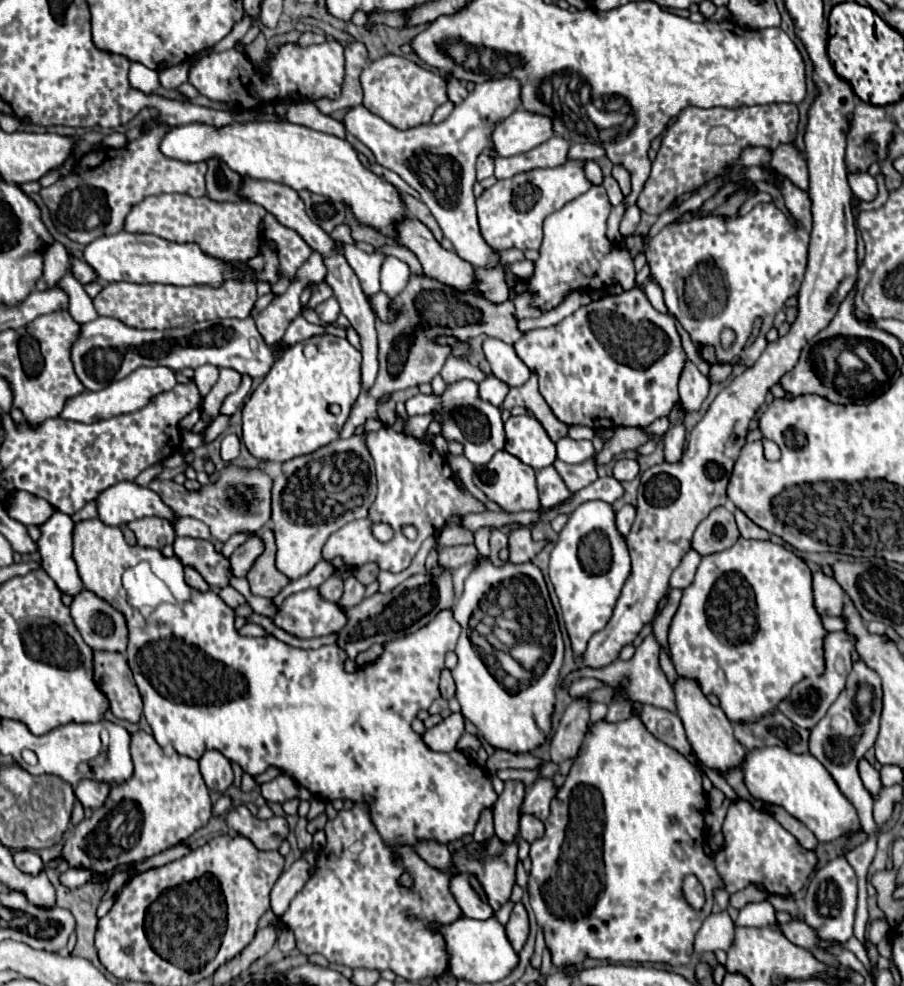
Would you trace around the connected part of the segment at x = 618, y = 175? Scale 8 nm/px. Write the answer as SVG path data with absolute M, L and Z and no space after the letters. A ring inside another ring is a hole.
M616 164L616 166L614 166L614 170L612 170L612 176L614 176L614 178L616 178L616 182L620 184L622 192L624 192L624 194L628 194L628 192L630 192L630 174L628 174L628 170L626 170L624 166Z

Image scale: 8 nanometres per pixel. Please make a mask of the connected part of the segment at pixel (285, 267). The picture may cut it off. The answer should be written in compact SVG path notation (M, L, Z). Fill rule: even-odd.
M266 214L266 218L262 220L262 232L264 232L266 238L274 240L277 245L281 277L278 280L278 284L272 286L272 292L278 296L278 294L286 292L286 288L290 286L291 279L296 274L296 270L312 254L312 248L302 240L302 236L298 232L282 226L270 214Z

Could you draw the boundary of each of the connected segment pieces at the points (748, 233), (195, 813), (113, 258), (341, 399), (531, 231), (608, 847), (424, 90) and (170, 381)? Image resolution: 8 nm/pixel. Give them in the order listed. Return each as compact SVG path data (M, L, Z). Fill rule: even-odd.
M778 174L780 178L780 194L784 198L786 210L790 212L790 216L786 216L782 210L778 210L774 204L756 204L748 214L744 216L732 216L732 218L724 218L724 216L694 216L688 222L672 222L668 226L664 226L650 242L646 248L646 258L648 258L648 266L650 266L650 274L656 280L656 284L662 288L664 294L664 304L668 308L668 312L672 316L678 318L678 322L684 326L684 330L690 334L690 338L694 342L702 342L702 344L712 344L716 348L716 356L720 362L732 362L732 360L740 360L746 366L754 364L762 352L762 346L766 346L764 336L766 332L772 328L772 320L776 316L778 310L784 308L786 300L796 296L804 278L804 270L806 270L806 256L808 256L808 242L810 242L810 230L812 230L812 214L810 214L810 198L804 190L800 190L798 186L794 186L786 176ZM712 262L712 266L716 266L722 272L724 278L724 294L722 294L722 284L718 282L718 292L716 292L716 300L724 298L724 308L710 308L708 314L700 314L698 318L692 312L690 304L684 298L684 288L686 288L686 280L688 276L700 266L700 264L708 264ZM760 318L762 320L762 328L758 334L758 342L756 348L748 348L748 352L744 350L744 344L754 328L754 320ZM724 328L730 328L736 334L736 340L730 348L722 348L720 344L720 334Z
M138 730L130 736L130 752L134 762L132 778L122 784L112 784L110 796L104 800L102 808L92 810L90 818L84 818L80 824L72 826L70 834L64 838L62 844L60 858L64 858L70 868L88 868L92 872L90 882L100 882L104 874L114 868L142 862L144 858L182 844L198 828L204 828L212 816L212 802L196 760L190 760L188 756L178 756L178 752L164 752L164 748L158 746L154 736L146 734L144 730Z
M126 230L100 236L98 240L90 242L84 252L82 260L92 266L100 282L136 282L136 284L176 284L176 286L192 286L192 284L210 284L220 286L222 280L236 278L238 270L232 266L204 256L196 244L174 244L150 234L130 234Z
M322 334L310 338L310 342L318 348L318 354L314 358L304 356L304 342L298 342L290 348L286 348L278 360L274 362L272 370L266 374L262 384L252 392L250 400L242 408L242 440L248 448L248 452L260 460L272 460L272 462L286 462L290 458L316 452L318 448L330 444L338 438L340 428L344 426L358 394L360 394L360 352L344 338L336 338L332 334ZM330 404L340 404L340 416L332 416L328 412Z
M566 160L558 168L534 168L530 172L516 174L508 180L498 180L476 200L482 238L496 252L508 248L538 250L542 244L544 218L560 210L572 198L578 198L580 194L588 192L590 186L592 184L584 176L582 160Z
M630 716L624 722L594 722L580 746L578 756L574 758L574 764L570 768L570 774L566 776L564 786L556 792L550 808L550 816L544 822L546 834L536 840L530 848L530 860L532 860L532 872L528 880L528 894L530 894L530 904L536 914L538 926L544 930L546 944L552 952L552 962L556 968L562 968L566 964L582 964L586 958L598 958L598 960L610 960L610 962L666 962L672 966L682 966L688 964L692 946L694 946L694 936L698 928L702 926L704 918L712 912L712 892L716 888L724 888L724 882L712 862L710 856L704 854L702 844L704 844L704 810L708 810L708 796L702 788L702 774L696 770L694 764L690 764L678 750L662 744L656 740L646 726L640 722L638 716ZM686 874L694 874L706 894L706 904L702 910L694 910L686 904L682 898L682 880Z
M386 54L386 56L370 62L362 70L360 82L362 82L362 90L364 90L362 104L370 112L378 114L382 120L386 120L388 124L392 124L398 130L408 130L408 128L414 128L420 124L428 124L434 110L448 100L446 82L440 74L424 70L418 64L414 64L402 56L394 56L394 54Z
M164 366L138 368L130 376L126 376L124 380L118 380L114 384L108 384L106 388L102 388L98 392L84 390L78 396L72 396L64 404L64 410L60 412L60 418L90 424L92 420L96 422L96 420L106 420L106 418L120 416L120 414L126 414L126 412L136 412L136 410L144 408L156 394L170 390L174 384L176 384L176 380L174 380L174 372L170 368L164 368Z

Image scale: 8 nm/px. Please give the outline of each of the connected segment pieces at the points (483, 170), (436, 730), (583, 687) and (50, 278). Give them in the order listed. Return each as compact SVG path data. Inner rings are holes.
M480 154L476 170L478 170L478 182L484 180L484 178L490 178L494 174L494 160L490 156L486 156L486 154Z
M452 712L448 718L442 720L442 724L430 728L422 738L428 744L428 748L436 752L452 752L456 750L456 744L462 734L464 734L464 716L460 712Z
M581 679L574 682L569 688L571 696L579 696L586 692L603 687L605 684L598 679Z
M60 242L48 244L42 252L42 264L44 264L44 268L42 268L42 276L36 284L36 288L38 290L48 290L68 272L70 258L68 258L66 248Z

